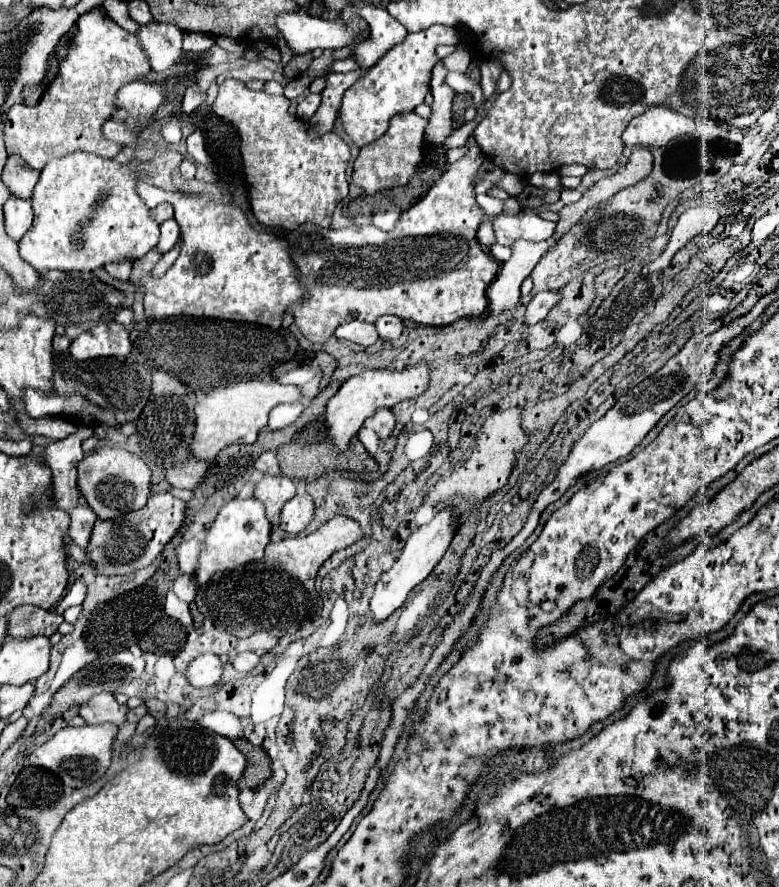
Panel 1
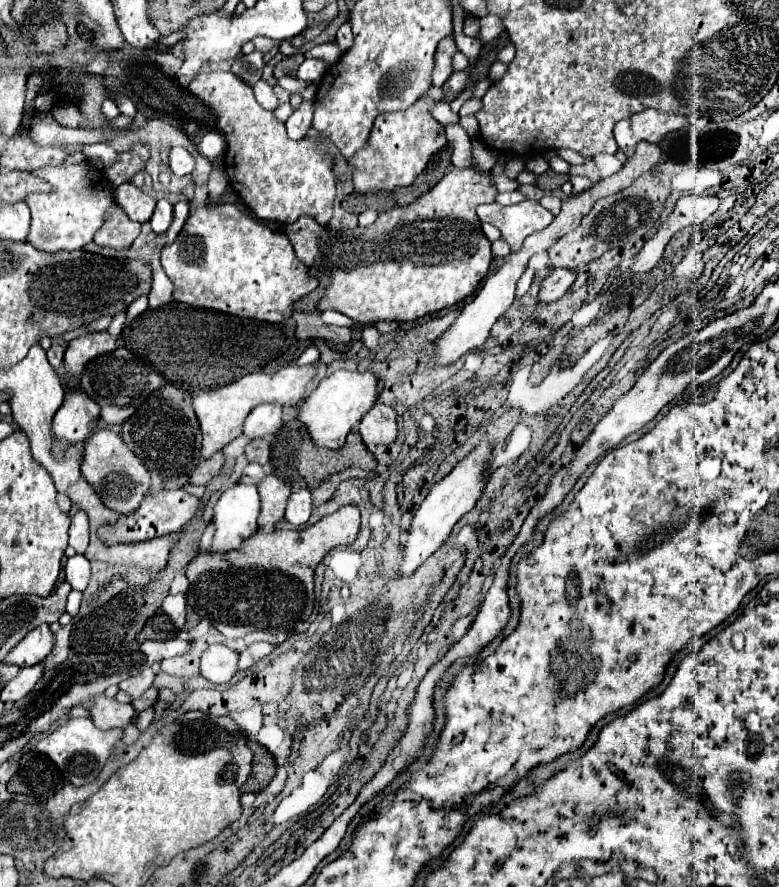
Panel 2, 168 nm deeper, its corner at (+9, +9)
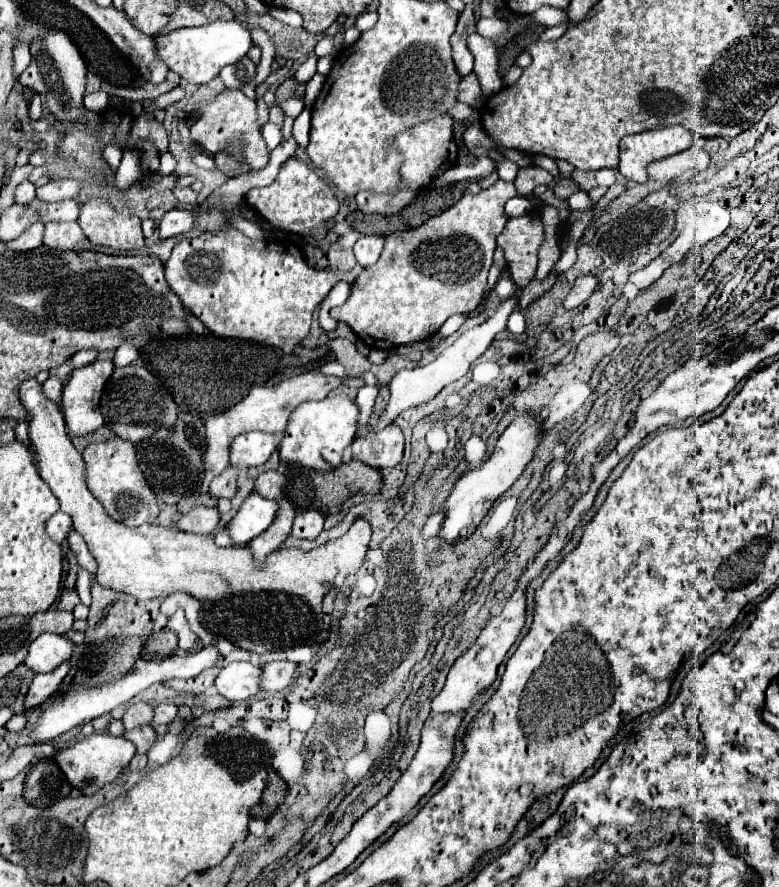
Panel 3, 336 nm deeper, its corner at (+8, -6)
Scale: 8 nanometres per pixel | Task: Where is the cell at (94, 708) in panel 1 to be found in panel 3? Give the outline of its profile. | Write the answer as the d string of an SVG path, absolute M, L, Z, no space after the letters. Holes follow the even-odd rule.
M145 725L145 727L139 727L139 729L127 731L127 733L125 733L125 737L127 737L127 739L131 739L131 741L135 743L137 751L139 751L139 753L143 753L143 755L147 755L149 747L151 747L151 745L155 743L155 739L157 739L155 729L153 729L151 725Z

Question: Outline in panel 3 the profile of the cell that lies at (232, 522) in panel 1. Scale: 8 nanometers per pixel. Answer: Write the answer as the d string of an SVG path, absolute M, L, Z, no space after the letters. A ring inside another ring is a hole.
M253 491L227 525L233 545L247 545L253 537L261 535L275 521L275 515L277 501L265 499Z

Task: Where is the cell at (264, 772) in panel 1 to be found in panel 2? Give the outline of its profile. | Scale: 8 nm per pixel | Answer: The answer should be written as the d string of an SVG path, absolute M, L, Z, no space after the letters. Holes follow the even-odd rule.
M248 742L248 746L254 752L252 772L250 772L250 778L246 780L246 784L240 790L242 792L258 792L272 780L272 776L276 772L276 762L274 762L272 754L264 746L260 746L258 742Z

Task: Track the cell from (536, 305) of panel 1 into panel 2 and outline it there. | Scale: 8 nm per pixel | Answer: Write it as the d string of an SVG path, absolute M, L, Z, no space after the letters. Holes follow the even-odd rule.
M554 270L552 274L548 274L542 284L540 284L540 292L538 292L538 302L546 304L546 302L554 302L560 296L564 296L564 292L572 286L572 282L576 280L576 274L572 270Z

